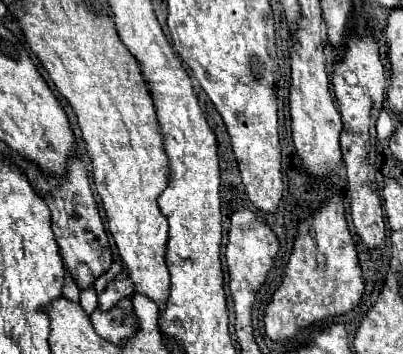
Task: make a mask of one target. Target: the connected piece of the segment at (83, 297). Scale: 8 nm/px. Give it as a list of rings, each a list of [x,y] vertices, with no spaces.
[[[94,288],[80,292],[80,306],[84,308],[86,314],[92,314],[98,308],[98,296],[96,296]]]

